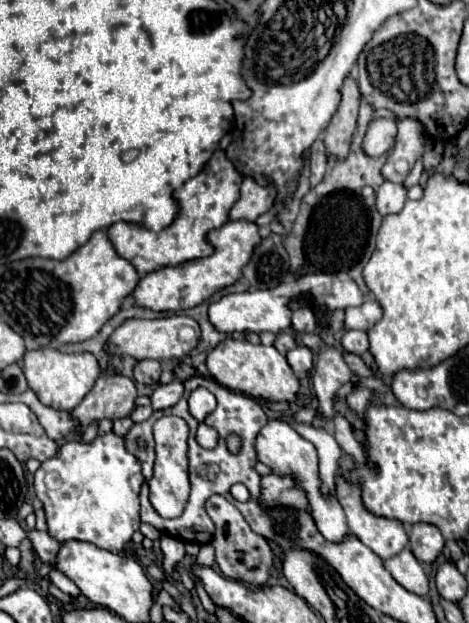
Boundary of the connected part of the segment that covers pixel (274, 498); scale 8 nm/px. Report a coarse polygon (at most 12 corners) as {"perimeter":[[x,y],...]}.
{"perimeter":[[292,476],[262,478],[262,504],[308,510]]}

